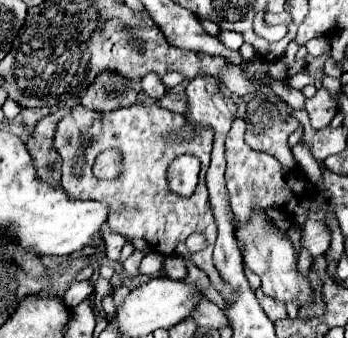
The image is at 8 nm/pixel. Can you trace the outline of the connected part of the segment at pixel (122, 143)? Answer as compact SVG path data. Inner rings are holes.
M75 105L65 117L55 135L55 149L63 159L63 189L69 197L75 199L97 199L111 207L111 217L108 225L111 231L135 239L141 237L149 241L151 247L155 247L157 253L163 255L189 255L189 249L185 245L185 239L193 233L199 233L207 239L207 247L199 253L193 253L193 263L207 273L213 287L227 297L229 301L235 301L235 289L231 285L223 285L223 277L219 277L217 269L213 267L213 247L217 239L215 229L215 217L211 213L209 205L209 193L205 187L205 171L210 164L210 153L213 145L213 130L211 127L199 129L193 127L193 137L189 141L173 141L177 133L185 131L189 127L185 115L161 109L157 105L133 105L125 109L117 109L111 113L99 113L91 111L83 105ZM81 147L85 147L83 156L87 162L87 175L73 177L71 165L81 153ZM117 147L123 155L121 173L117 179L101 181L93 175L91 167L95 163L95 157L105 151ZM181 155L195 155L201 161L201 173L199 173L197 189L191 197L179 197L177 193L171 193L167 185L167 169L175 157Z

